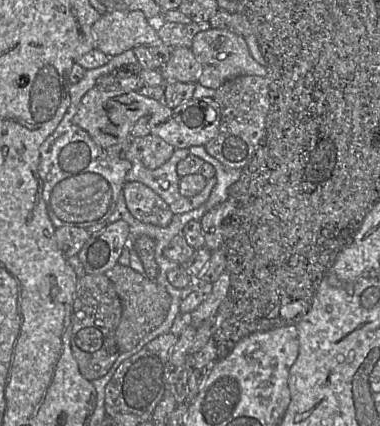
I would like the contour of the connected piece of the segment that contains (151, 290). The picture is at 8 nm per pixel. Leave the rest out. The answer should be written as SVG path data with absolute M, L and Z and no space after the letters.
M116 264L104 273L113 283L122 304L122 316L116 330L116 342L120 353L133 349L145 336L158 328L166 319L172 298L155 280L132 269Z

